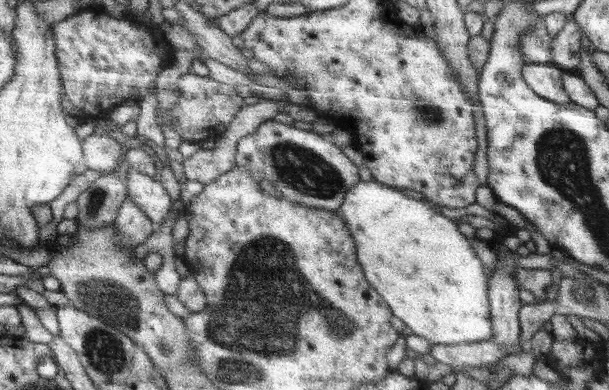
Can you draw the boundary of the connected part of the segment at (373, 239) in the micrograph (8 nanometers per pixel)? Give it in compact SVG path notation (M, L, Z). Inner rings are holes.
M375 178L371 181L360 181L348 191L345 198L345 203L340 208L340 214L344 216L344 220L348 222L348 228L356 240L358 246L358 260L361 267L364 269L367 279L370 284L381 293L382 298L393 309L393 314L401 319L405 326L410 328L411 334L422 336L429 344L429 349L432 344L466 344L466 343L482 343L491 341L492 338L492 320L490 320L490 306L488 306L487 297L487 278L484 274L484 266L481 260L476 256L476 253L470 247L469 240L462 232L458 231L458 227L454 221L446 217L442 212L436 213L430 207L424 204L424 200L416 200L409 198L396 187L388 186L378 182Z

